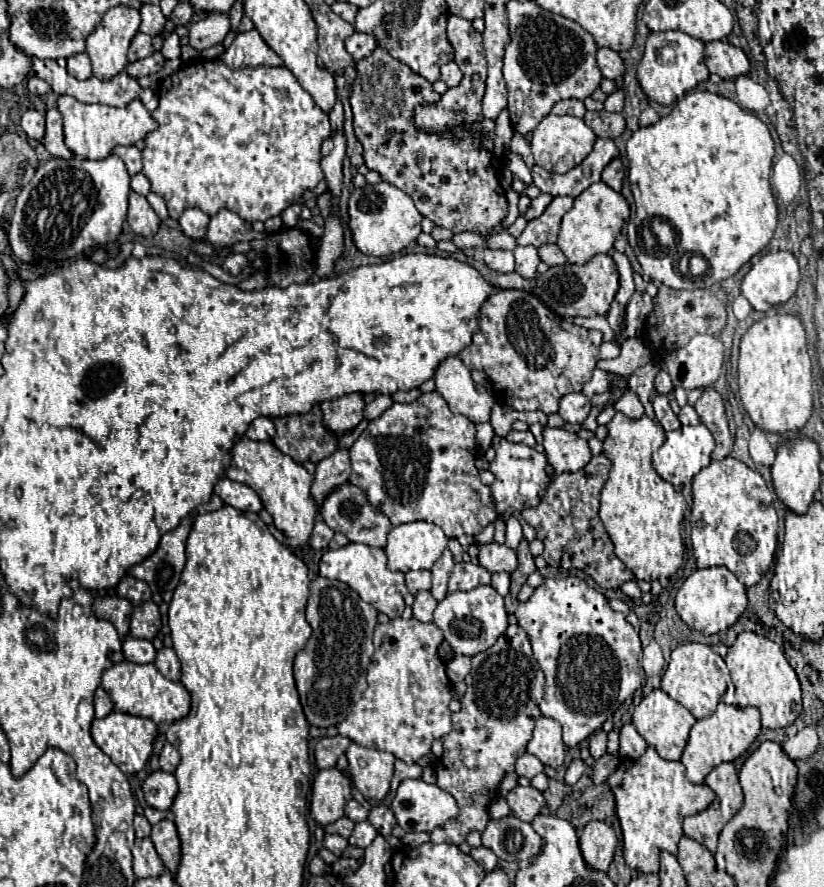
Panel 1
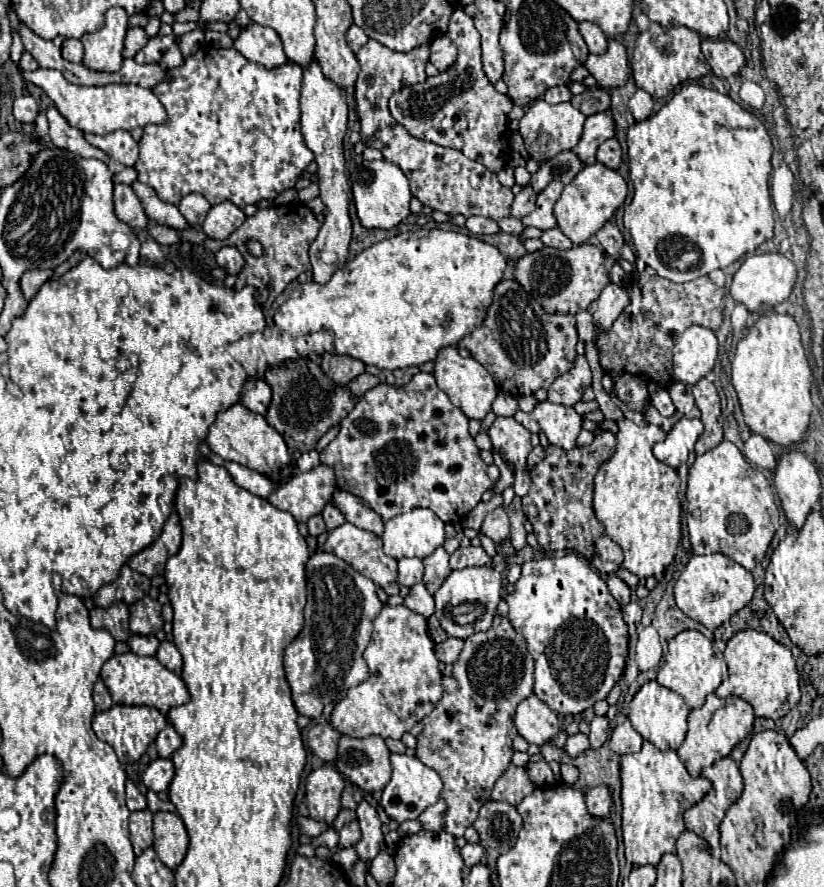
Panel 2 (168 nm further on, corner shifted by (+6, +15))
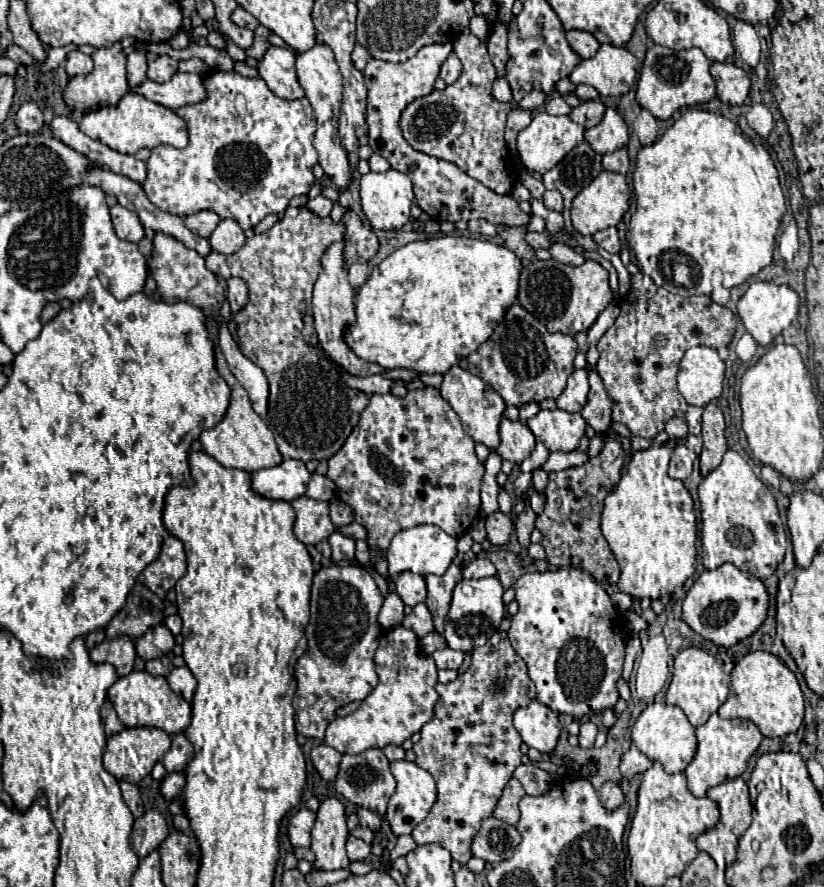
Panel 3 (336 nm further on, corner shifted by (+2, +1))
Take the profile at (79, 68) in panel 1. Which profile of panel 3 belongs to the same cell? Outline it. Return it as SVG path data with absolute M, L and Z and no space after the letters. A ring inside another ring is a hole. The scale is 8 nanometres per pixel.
M79 50L69 52L67 60L65 60L65 70L71 78L77 74L89 74L89 72L93 72L93 60L91 60L91 56L87 56Z

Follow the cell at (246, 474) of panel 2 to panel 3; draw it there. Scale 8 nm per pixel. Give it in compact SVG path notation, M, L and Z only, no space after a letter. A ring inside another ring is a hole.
M283 460L273 468L253 474L253 490L271 500L295 500L305 494L311 472L301 460Z

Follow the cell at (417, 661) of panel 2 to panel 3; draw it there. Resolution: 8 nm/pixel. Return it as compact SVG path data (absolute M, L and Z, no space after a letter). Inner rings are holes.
M397 626L385 632L375 654L375 672L379 676L377 688L361 702L359 710L349 716L335 718L325 732L323 744L341 754L359 754L367 748L385 748L387 744L401 746L411 734L419 732L425 722L433 718L437 704L437 666L431 656L421 656L417 634Z

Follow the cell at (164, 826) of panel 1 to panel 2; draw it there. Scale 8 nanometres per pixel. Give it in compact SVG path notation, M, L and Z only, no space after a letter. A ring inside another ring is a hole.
M155 812L153 814L153 832L155 832L155 852L161 862L175 870L185 858L189 836L183 826L183 820L175 812Z

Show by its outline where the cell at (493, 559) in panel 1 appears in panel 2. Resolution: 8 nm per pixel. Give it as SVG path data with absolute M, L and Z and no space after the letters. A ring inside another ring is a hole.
M495 508L491 510L485 520L483 520L483 526L481 526L481 532L485 536L489 536L495 544L501 544L509 538L509 516L507 516L507 510L505 508Z

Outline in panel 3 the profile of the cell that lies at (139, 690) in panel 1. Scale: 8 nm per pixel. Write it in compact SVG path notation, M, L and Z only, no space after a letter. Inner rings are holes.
M131 672L129 676L119 678L109 688L109 700L115 706L115 712L123 726L127 728L139 728L139 726L153 726L161 728L167 734L183 732L191 722L191 706L185 702L185 698L177 696L165 678L151 676L149 672Z

